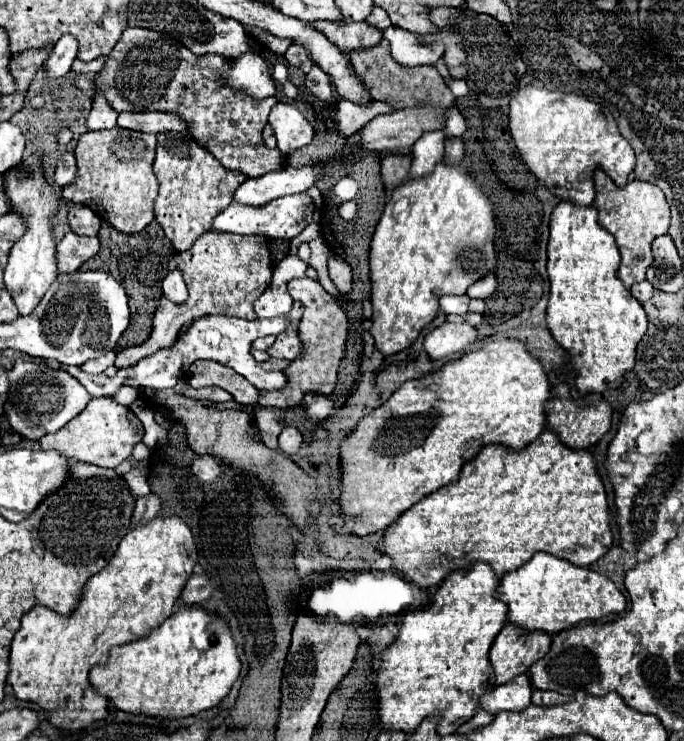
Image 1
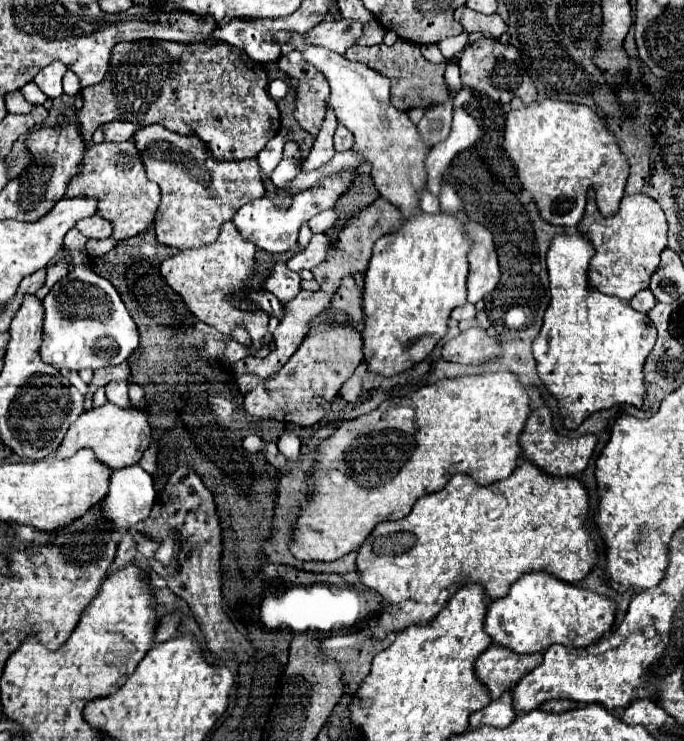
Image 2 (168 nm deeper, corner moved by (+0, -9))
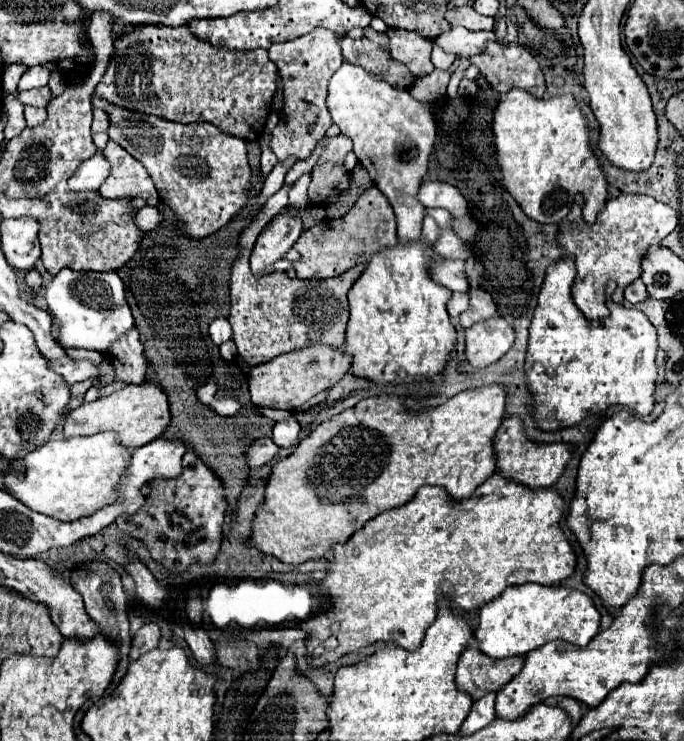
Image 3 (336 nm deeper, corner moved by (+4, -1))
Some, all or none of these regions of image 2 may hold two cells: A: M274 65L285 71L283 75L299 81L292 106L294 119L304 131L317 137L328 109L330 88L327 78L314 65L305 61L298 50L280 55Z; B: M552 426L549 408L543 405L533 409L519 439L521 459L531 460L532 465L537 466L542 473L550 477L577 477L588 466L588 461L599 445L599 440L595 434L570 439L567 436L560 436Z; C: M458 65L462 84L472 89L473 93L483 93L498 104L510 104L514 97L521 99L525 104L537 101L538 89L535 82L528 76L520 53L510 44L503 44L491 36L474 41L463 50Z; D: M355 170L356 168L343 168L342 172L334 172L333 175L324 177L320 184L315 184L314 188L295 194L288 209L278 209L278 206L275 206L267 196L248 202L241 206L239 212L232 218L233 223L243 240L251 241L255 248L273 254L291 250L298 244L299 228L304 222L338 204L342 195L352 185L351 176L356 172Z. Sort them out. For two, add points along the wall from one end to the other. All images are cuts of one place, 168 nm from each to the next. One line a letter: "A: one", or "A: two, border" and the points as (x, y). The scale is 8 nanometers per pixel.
A: one
B: one
C: one
D: one

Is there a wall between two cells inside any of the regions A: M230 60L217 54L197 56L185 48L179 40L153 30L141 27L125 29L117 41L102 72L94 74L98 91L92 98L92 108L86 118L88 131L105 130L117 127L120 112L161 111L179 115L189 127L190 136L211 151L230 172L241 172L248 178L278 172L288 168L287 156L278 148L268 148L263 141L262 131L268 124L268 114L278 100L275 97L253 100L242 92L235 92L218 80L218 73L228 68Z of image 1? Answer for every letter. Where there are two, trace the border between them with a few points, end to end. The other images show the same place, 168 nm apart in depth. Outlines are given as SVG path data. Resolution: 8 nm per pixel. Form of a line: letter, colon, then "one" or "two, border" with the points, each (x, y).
A: two, border (98, 91), (107, 102), (118, 113)

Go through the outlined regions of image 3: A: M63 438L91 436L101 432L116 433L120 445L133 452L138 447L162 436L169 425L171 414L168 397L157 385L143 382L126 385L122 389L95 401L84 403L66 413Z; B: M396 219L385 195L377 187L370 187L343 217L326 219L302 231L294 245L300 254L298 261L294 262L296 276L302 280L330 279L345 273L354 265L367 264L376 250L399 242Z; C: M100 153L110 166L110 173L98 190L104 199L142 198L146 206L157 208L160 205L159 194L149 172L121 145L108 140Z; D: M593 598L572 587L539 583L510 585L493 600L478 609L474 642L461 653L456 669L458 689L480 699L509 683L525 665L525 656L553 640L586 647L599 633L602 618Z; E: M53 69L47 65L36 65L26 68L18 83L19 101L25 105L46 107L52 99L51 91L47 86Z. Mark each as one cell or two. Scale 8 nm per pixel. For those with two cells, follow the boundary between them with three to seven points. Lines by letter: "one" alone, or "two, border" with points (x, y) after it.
A: one
B: one
C: one
D: two, border (475, 645), (494, 658), (504, 658), (515, 654), (524, 656)
E: two, border (46, 86), (32, 88), (18, 91)

